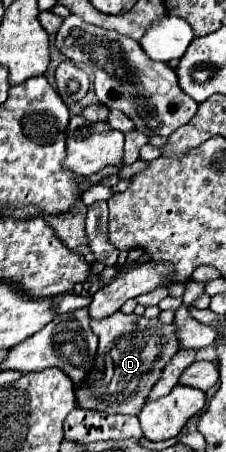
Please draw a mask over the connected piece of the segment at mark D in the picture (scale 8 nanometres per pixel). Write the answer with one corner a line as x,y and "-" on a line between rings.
117,311
107,319
91,319
91,329
99,337
99,349
85,381
77,387
75,397
81,409
139,415
149,389
161,377
161,369
169,357
179,351
177,325
163,325
159,319
145,319
139,315
125,315

